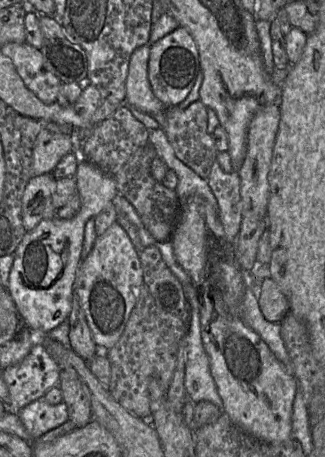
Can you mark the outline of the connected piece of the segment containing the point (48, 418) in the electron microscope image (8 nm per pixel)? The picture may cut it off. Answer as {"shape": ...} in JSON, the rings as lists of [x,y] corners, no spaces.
{"shape":[[[44,396],[19,410],[18,416],[33,439],[39,439],[69,419],[64,401],[52,405],[44,399]]]}

